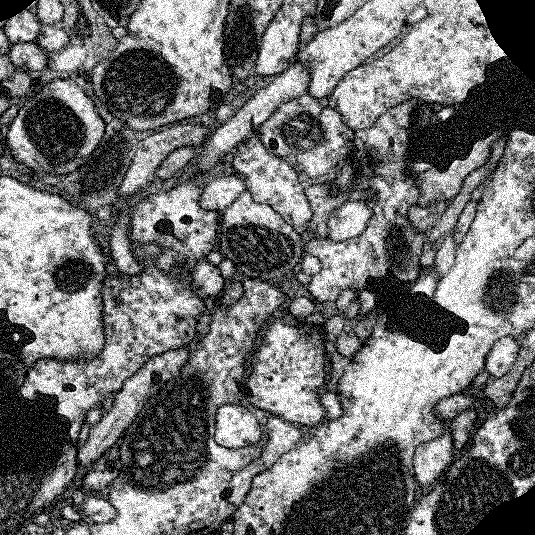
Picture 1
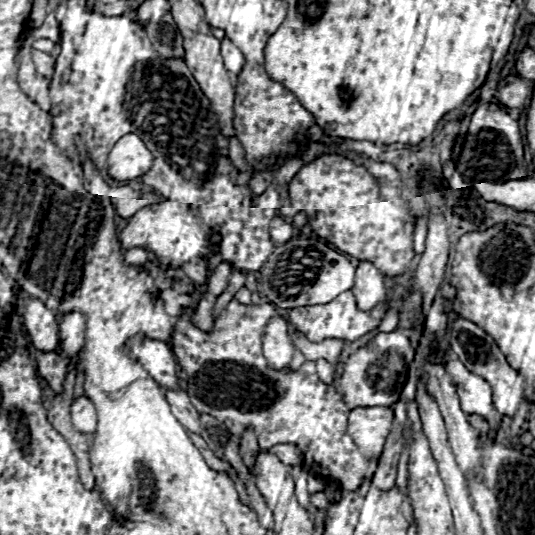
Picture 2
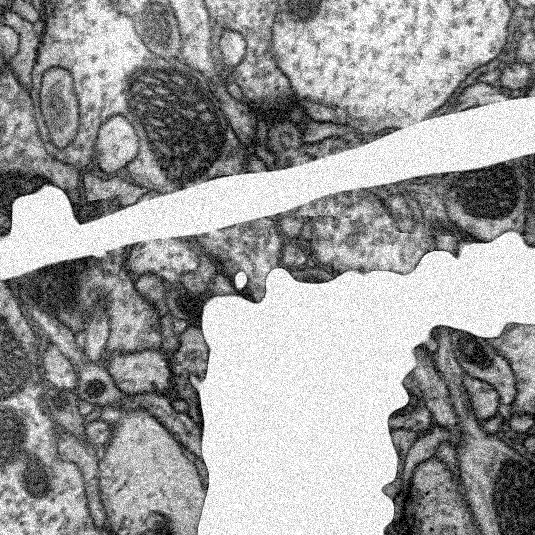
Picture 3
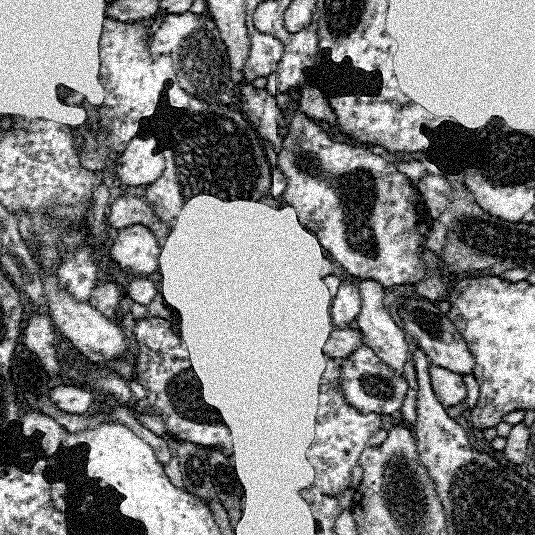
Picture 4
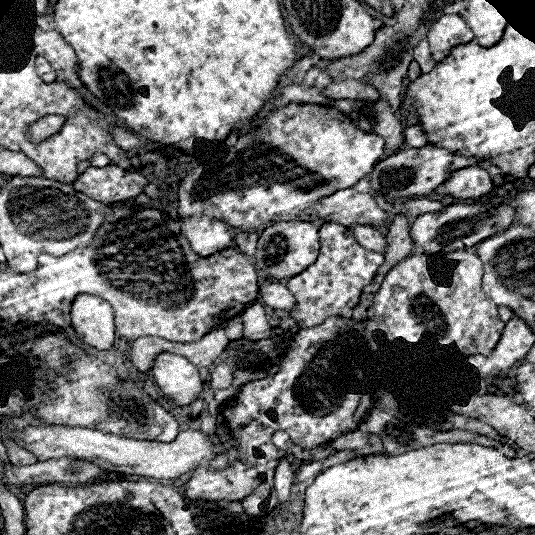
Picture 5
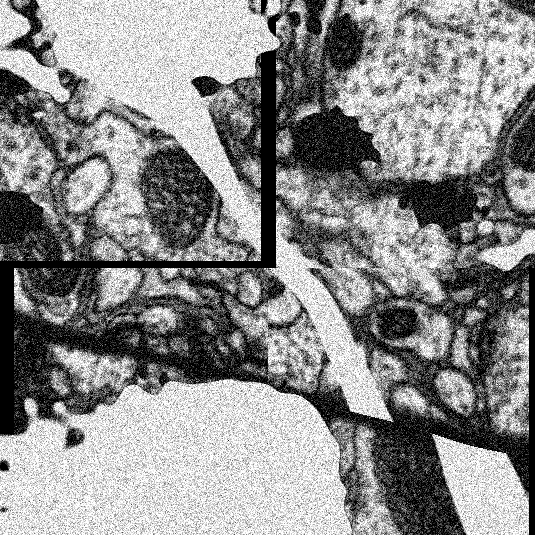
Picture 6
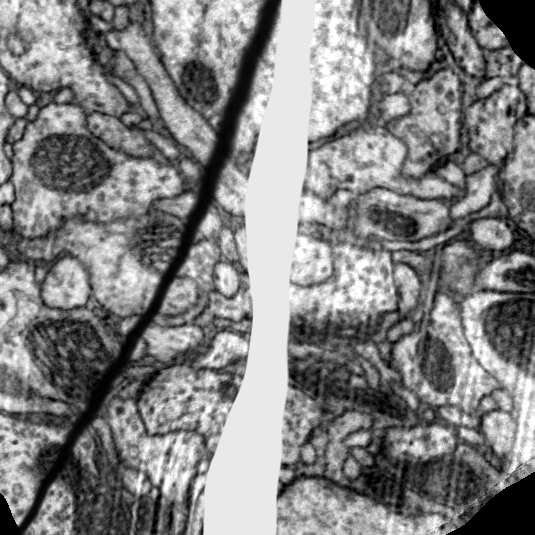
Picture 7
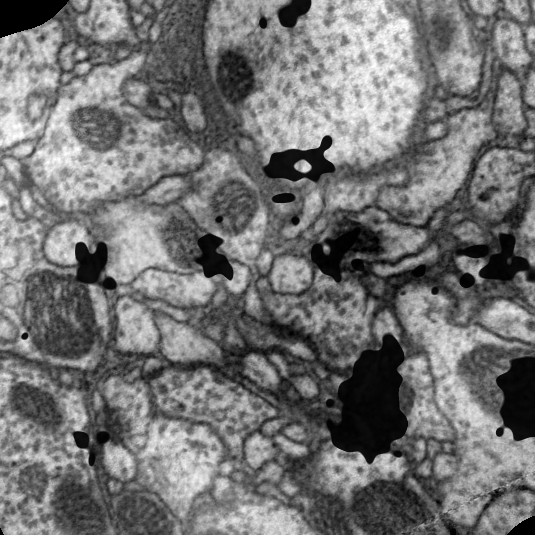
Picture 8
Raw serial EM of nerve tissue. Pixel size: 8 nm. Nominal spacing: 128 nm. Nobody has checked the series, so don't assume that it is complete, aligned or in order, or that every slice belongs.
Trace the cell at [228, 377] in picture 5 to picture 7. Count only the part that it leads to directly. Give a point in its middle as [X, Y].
[227, 347]

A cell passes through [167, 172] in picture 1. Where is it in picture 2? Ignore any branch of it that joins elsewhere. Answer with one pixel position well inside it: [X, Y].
[420, 232]

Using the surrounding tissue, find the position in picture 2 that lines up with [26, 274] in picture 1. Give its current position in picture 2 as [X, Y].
[372, 56]

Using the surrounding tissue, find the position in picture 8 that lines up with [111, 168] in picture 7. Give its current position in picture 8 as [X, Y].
[137, 134]

